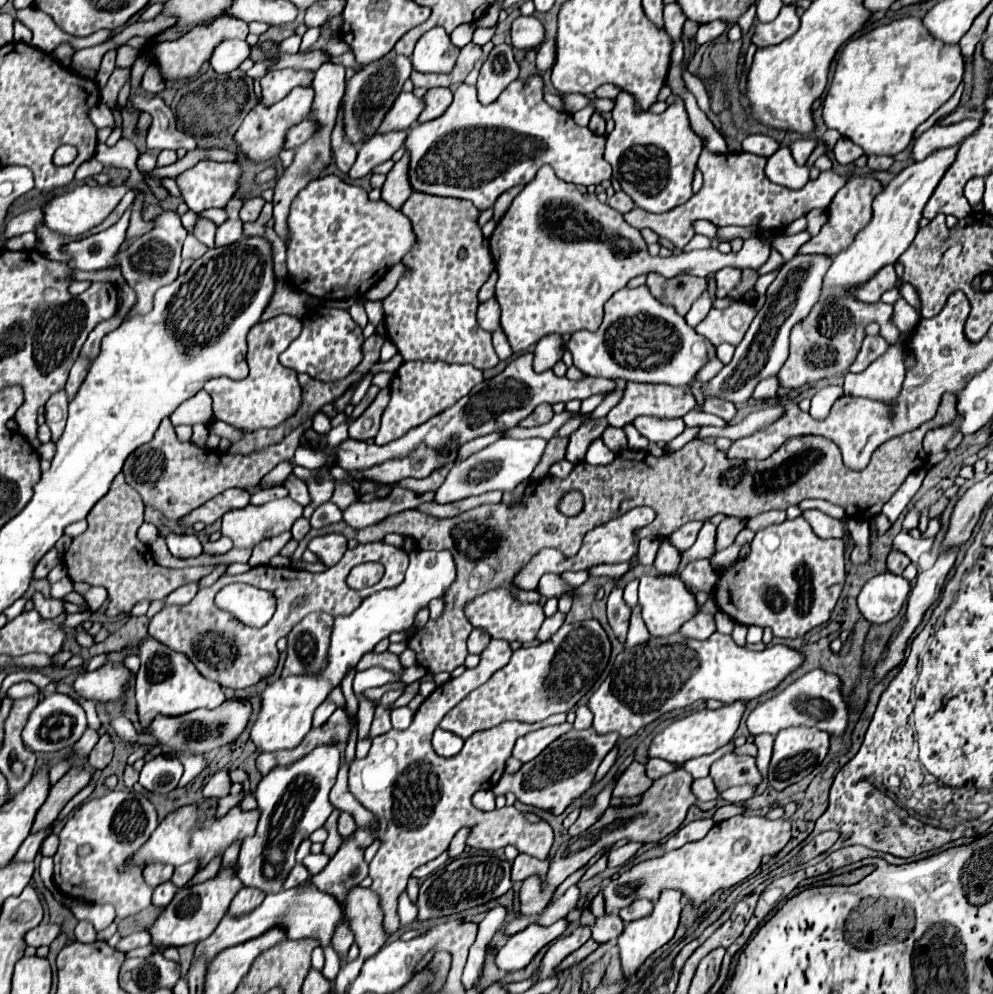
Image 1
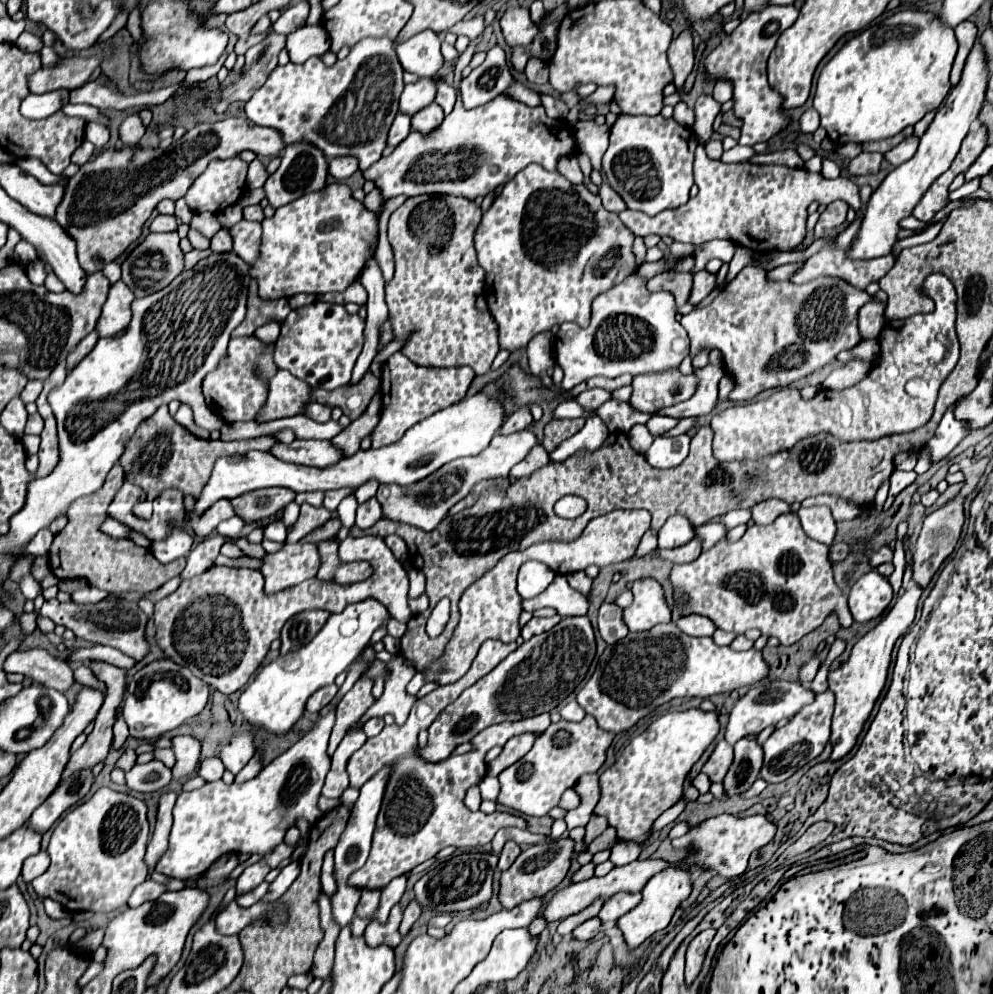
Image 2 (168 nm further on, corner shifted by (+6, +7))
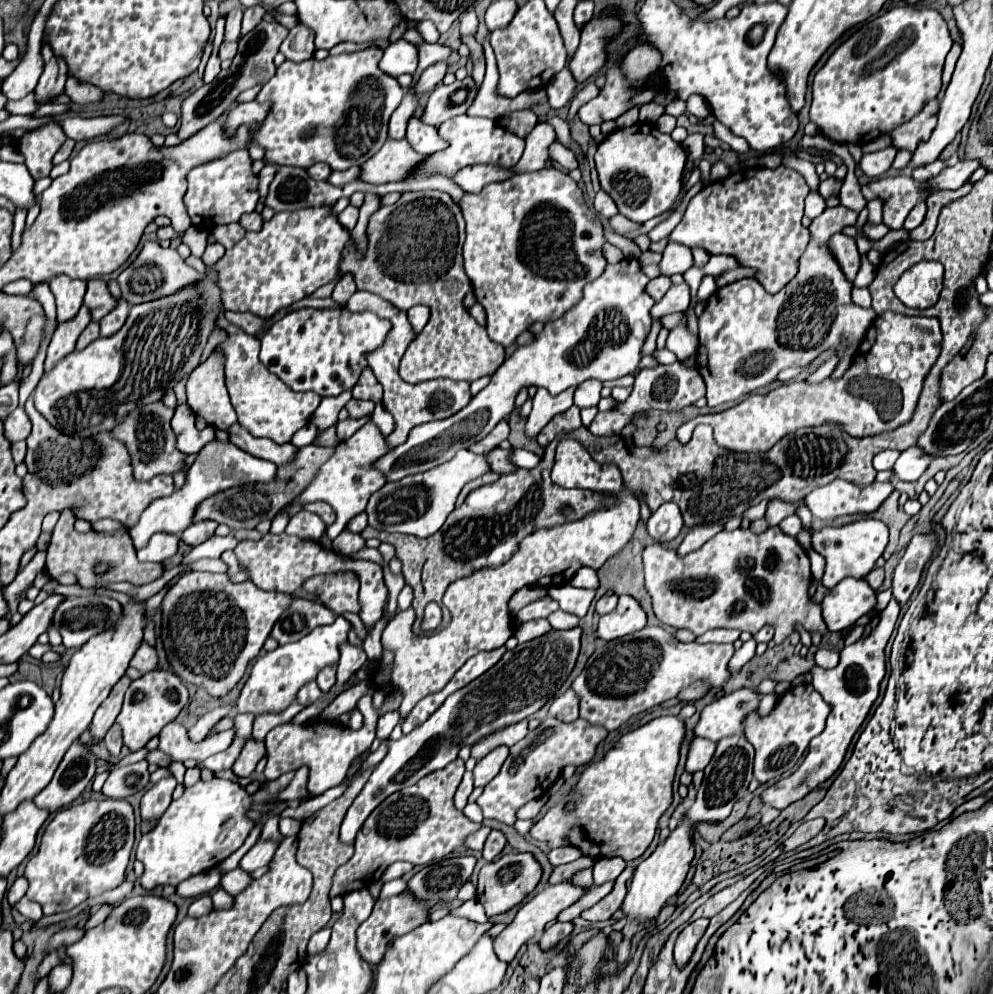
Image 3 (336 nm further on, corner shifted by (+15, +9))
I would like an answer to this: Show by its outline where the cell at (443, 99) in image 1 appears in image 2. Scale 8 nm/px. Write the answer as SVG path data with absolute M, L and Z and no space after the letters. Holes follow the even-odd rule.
M429 104L427 108L419 110L413 118L411 118L411 128L423 136L431 134L433 130L437 130L437 126L441 126L443 122L443 110L439 104Z

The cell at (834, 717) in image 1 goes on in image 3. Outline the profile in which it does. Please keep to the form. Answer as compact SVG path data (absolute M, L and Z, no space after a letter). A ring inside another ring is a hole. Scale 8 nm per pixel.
M740 688L732 694L726 694L702 710L700 722L694 728L696 736L704 736L712 742L718 742L726 736L742 734L744 720L748 714L758 710L762 694L754 688Z

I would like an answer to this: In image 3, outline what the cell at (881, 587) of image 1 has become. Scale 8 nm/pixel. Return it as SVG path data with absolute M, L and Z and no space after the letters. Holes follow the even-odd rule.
M844 578L822 600L824 620L830 632L850 628L876 606L876 590L864 578Z

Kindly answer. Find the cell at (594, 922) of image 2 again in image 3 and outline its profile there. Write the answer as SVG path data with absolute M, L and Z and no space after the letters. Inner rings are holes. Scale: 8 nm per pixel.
M556 922L556 924L552 924L550 928L544 930L544 934L542 934L542 938L540 938L540 946L542 946L544 950L548 950L548 948L556 946L562 938L570 936L572 930L574 930L574 924L572 924L572 922Z

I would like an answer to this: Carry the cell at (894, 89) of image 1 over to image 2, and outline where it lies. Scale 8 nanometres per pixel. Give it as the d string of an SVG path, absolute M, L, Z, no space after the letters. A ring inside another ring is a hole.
M901 10L883 20L875 28L867 28L851 38L821 70L813 108L821 116L821 126L833 144L843 146L847 142L865 144L871 140L883 140L899 134L907 126L915 126L927 112L937 110L949 94L949 72L957 54L957 40L951 26L939 22L935 12Z

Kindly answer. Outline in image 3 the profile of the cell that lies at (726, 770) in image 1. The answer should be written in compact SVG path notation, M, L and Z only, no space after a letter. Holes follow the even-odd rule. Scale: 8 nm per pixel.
M694 738L694 742L690 744L690 754L688 754L688 762L686 762L686 772L694 774L698 770L704 770L708 766L708 762L712 760L716 750L716 744L712 740L706 738Z

